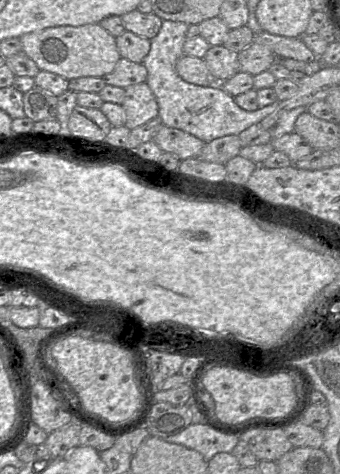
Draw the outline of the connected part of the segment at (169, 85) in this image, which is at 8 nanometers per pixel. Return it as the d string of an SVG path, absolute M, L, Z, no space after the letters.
M163 20L160 31L150 40L150 51L143 60L147 69L146 83L156 97L161 125L183 130L208 143L223 136L239 135L273 113L276 102L255 111L245 111L220 84L199 86L186 82L178 75L176 62L184 55L188 26L184 22Z

